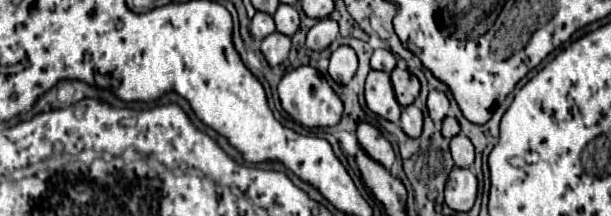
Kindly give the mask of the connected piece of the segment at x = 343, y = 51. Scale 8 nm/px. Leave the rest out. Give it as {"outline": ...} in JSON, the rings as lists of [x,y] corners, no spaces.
{"outline":[[[339,47],[337,51],[333,51],[329,59],[329,77],[335,83],[347,85],[353,79],[355,71],[357,71],[357,57],[351,47]]]}

